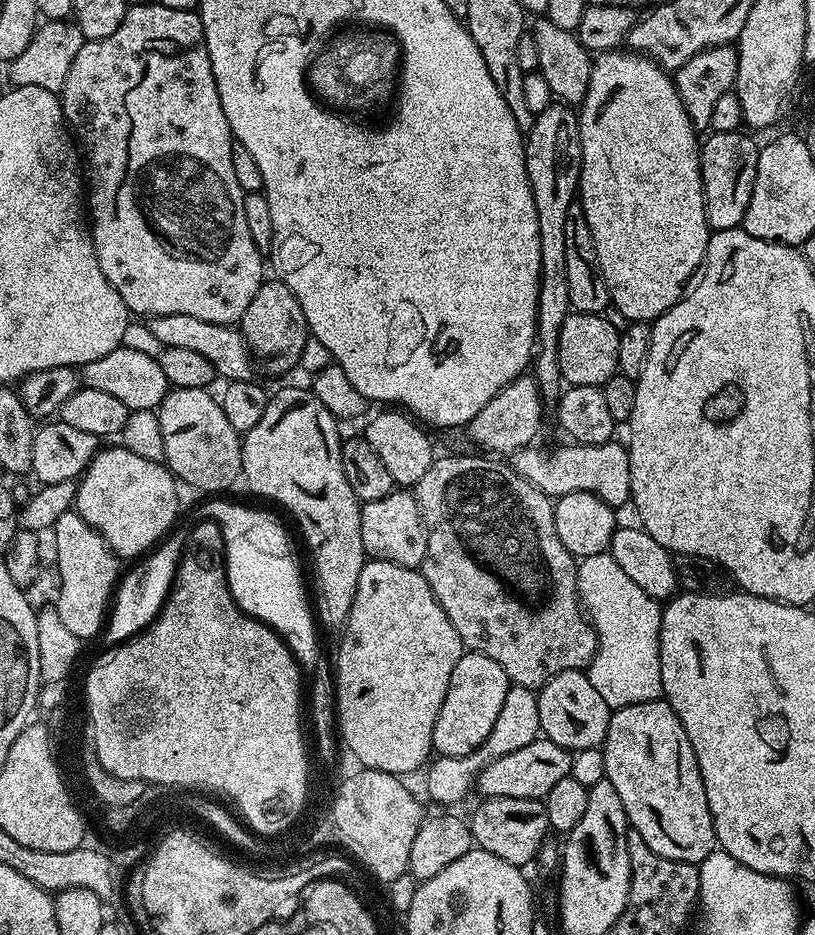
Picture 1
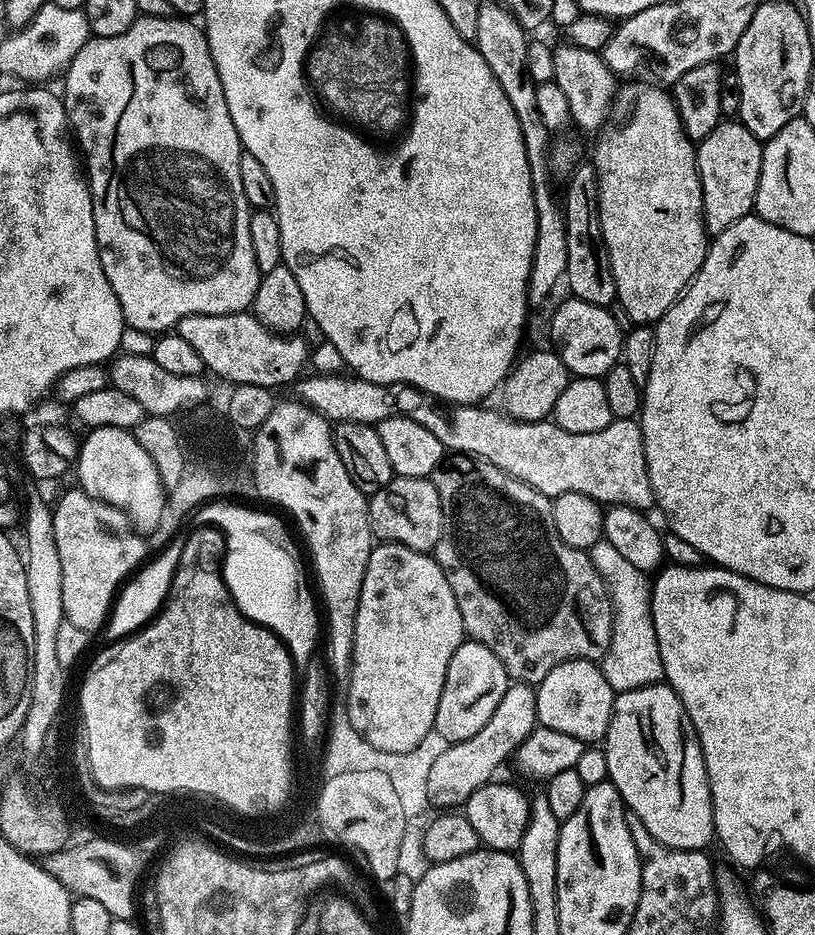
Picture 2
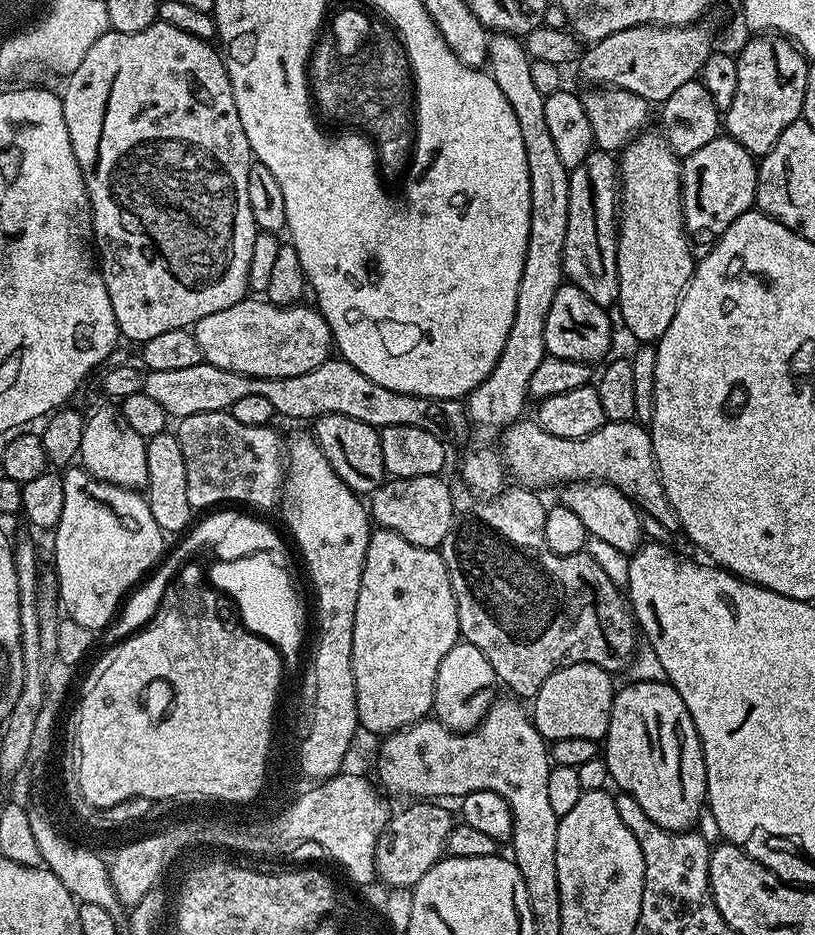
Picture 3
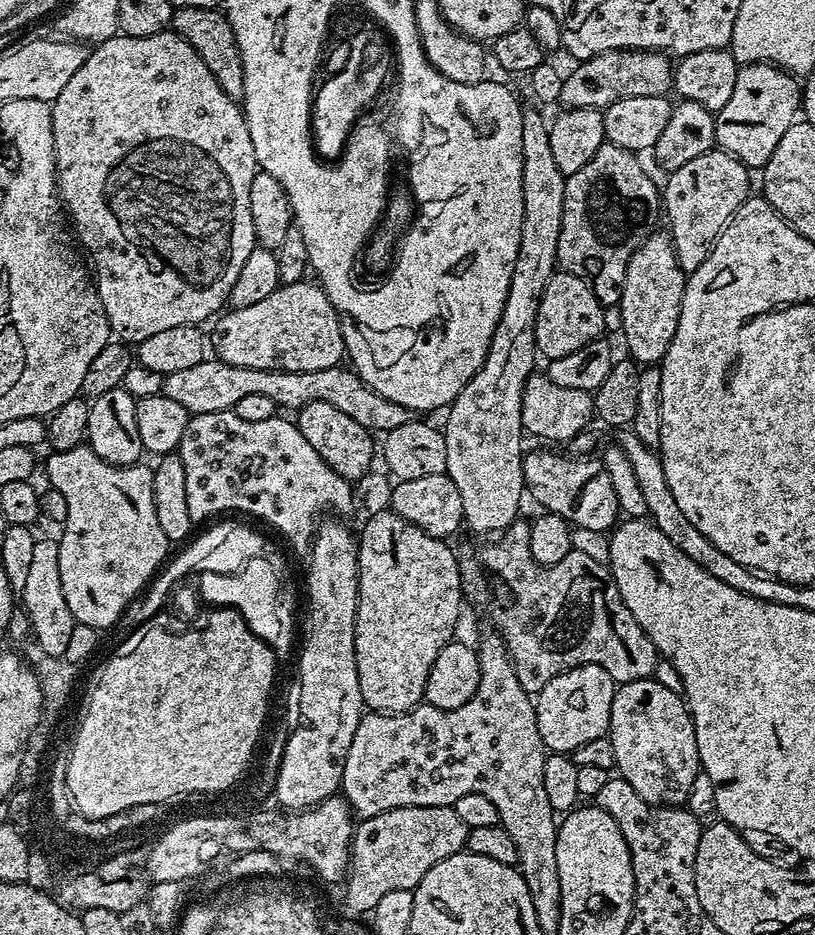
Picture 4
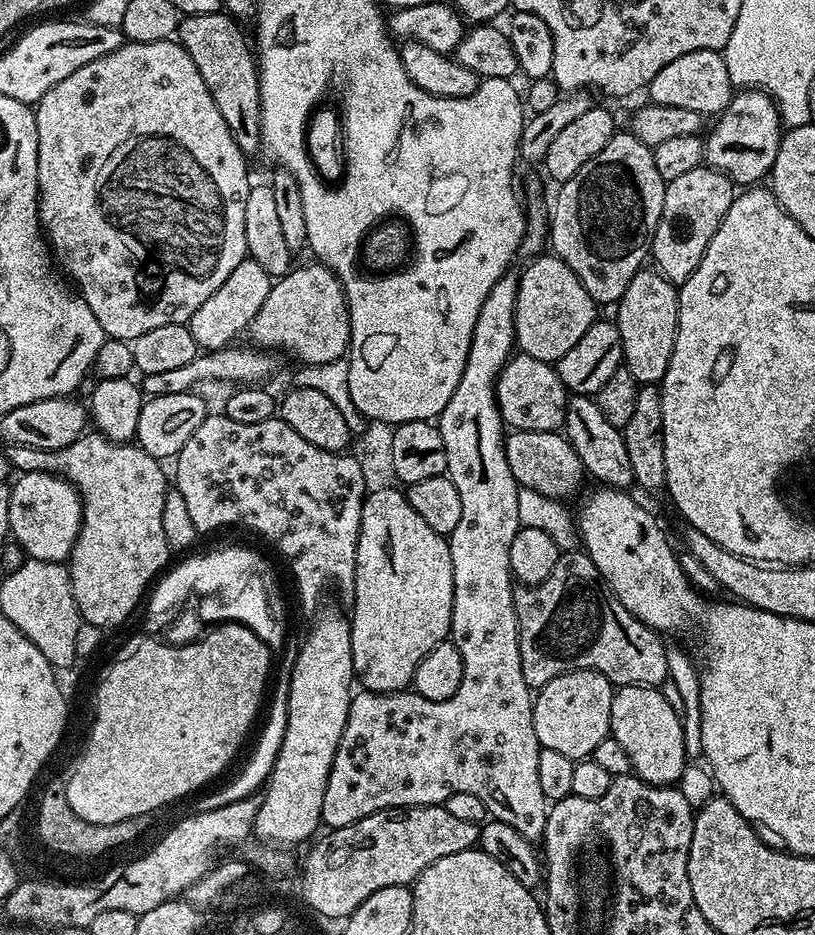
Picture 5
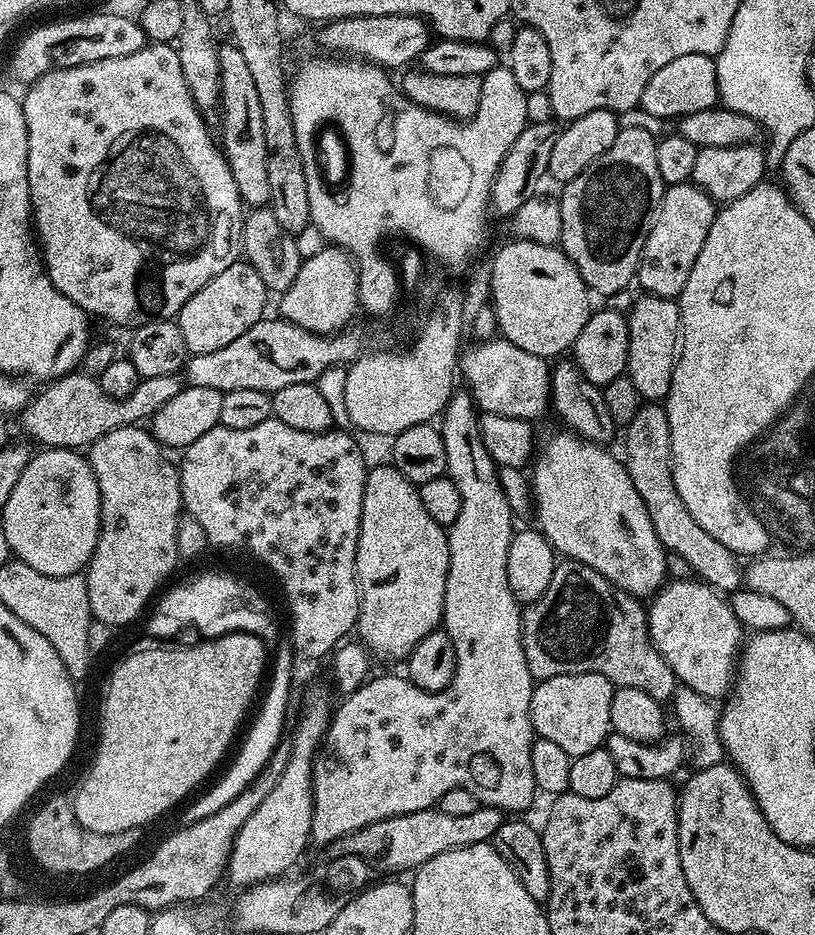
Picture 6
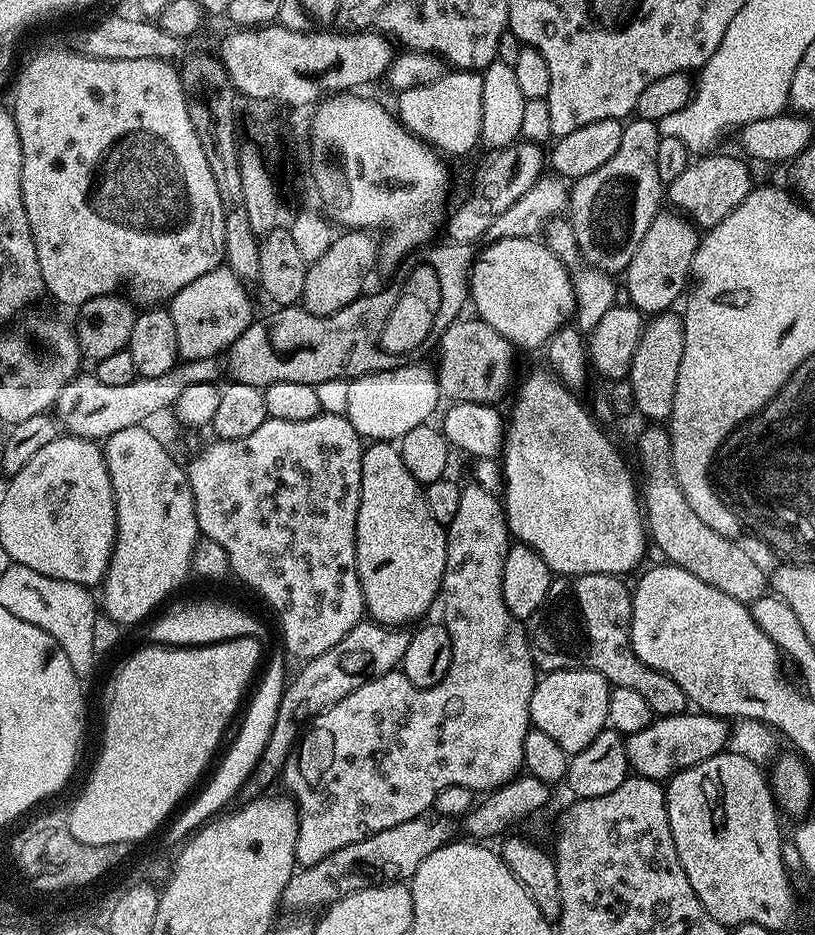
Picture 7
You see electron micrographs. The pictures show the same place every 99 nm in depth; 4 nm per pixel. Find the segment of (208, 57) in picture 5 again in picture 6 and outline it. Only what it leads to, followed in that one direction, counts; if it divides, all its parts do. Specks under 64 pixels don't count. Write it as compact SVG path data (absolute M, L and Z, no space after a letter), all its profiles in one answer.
M231 42L219 45L218 66L220 67L220 114L219 127L224 127L222 136L223 154L228 159L230 172L234 174L234 186L238 186L240 199L248 206L267 205L270 198L270 181L266 171L266 137L262 127L262 105L258 89L254 87L254 74Z

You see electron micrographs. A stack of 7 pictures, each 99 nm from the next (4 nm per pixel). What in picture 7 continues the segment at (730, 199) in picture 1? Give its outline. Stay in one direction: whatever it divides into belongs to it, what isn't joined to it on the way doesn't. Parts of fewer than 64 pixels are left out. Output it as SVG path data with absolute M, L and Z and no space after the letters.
M661 210L656 213L650 230L638 242L634 258L624 267L622 288L628 291L627 303L641 314L659 314L669 311L676 299L685 295L692 276L694 254L698 250L701 233L695 223L676 210Z

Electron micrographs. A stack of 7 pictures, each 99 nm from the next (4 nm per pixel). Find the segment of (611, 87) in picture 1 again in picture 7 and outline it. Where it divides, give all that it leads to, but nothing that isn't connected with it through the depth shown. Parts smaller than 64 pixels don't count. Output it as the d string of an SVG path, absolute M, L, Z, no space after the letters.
M669 310L653 315L645 323L626 377L634 390L635 411L641 412L648 422L667 421L674 406L674 390L678 386L678 366L682 366L684 345L684 321L674 313Z

